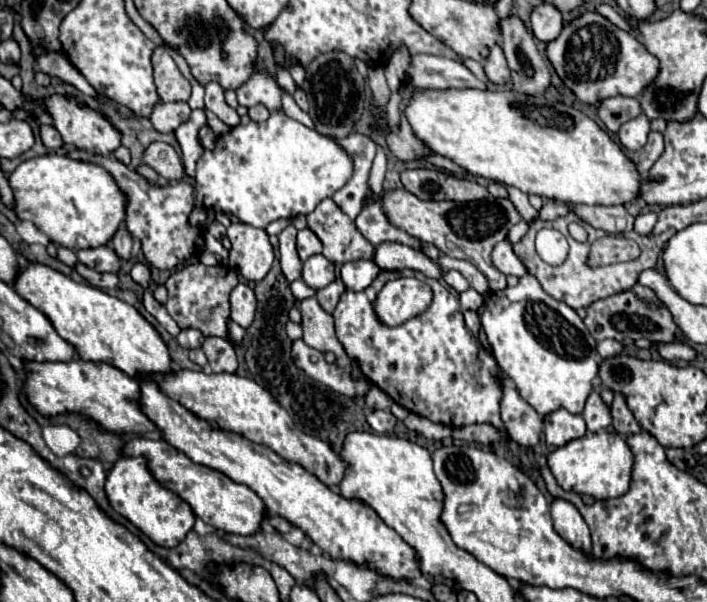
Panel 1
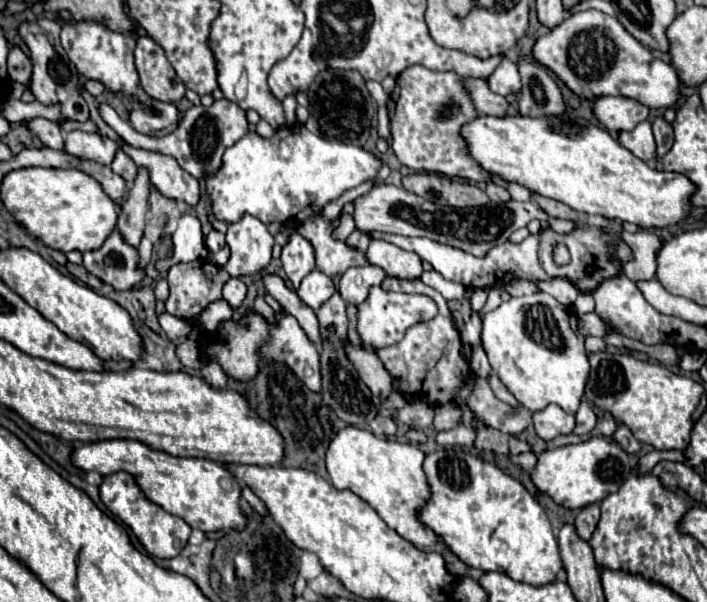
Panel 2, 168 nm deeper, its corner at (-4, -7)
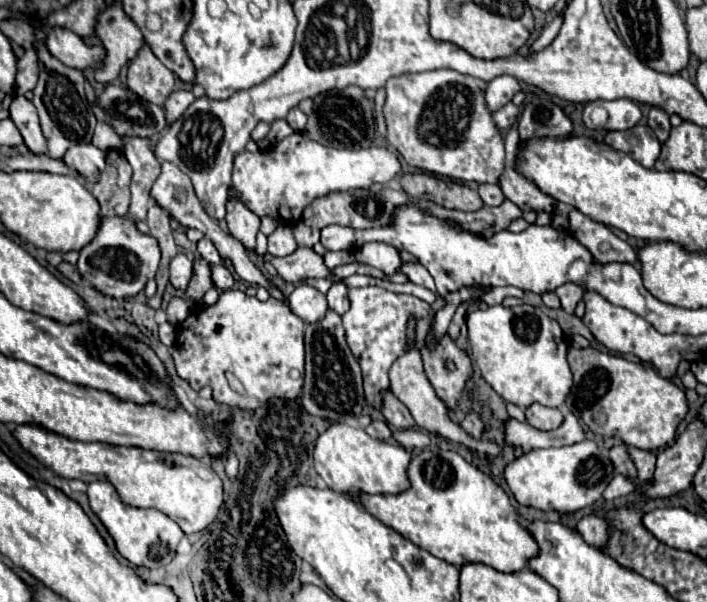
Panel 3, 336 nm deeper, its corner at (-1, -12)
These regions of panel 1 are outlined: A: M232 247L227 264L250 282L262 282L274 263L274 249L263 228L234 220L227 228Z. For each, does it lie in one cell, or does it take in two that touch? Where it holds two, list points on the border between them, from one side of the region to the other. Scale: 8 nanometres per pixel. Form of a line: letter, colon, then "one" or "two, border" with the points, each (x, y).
A: one

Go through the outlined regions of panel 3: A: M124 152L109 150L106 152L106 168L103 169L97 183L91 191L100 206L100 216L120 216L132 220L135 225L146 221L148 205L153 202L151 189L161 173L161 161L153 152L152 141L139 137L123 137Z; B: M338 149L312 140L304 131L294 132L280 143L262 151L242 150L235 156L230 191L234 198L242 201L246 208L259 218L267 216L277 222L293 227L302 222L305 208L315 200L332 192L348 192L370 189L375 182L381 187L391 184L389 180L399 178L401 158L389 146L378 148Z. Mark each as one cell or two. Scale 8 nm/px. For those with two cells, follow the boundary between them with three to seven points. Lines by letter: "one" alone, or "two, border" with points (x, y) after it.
A: two, border (124, 152), (123, 155), (131, 167), (129, 202), (126, 216)
B: one

